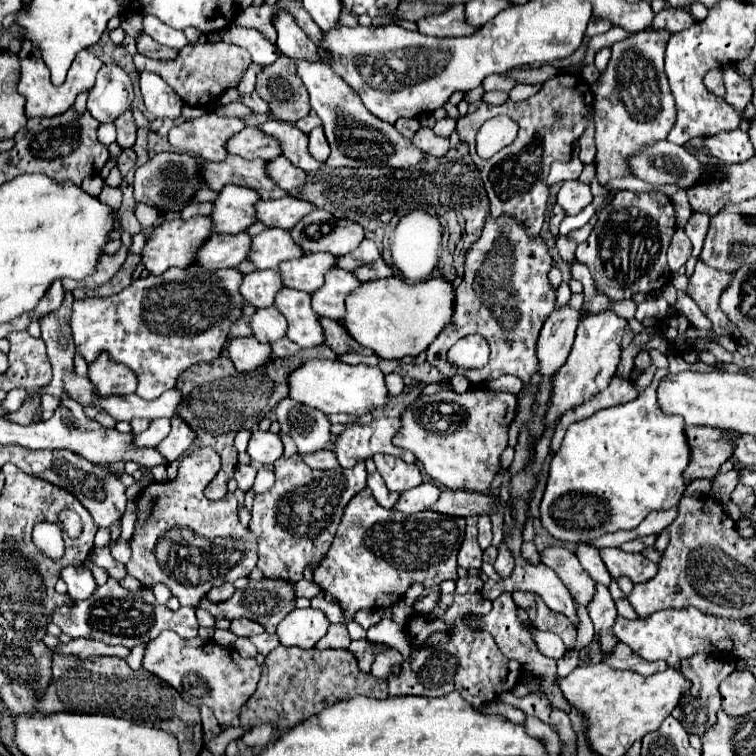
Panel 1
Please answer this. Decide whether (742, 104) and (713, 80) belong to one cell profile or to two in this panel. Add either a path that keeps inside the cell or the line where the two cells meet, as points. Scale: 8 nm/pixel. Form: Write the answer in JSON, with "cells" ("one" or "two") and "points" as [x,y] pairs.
{"cells":"two","points":[[724,69],[723,76],[724,85],[726,88],[726,94],[724,97]]}

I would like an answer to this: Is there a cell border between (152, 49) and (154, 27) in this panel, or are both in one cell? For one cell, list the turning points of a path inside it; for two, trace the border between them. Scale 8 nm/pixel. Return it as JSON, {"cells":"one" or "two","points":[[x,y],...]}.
{"cells":"two","points":[[144,33],[147,33],[149,36],[151,36],[153,40],[155,40],[155,42],[163,44],[163,46],[177,48],[177,50],[180,50]]}

